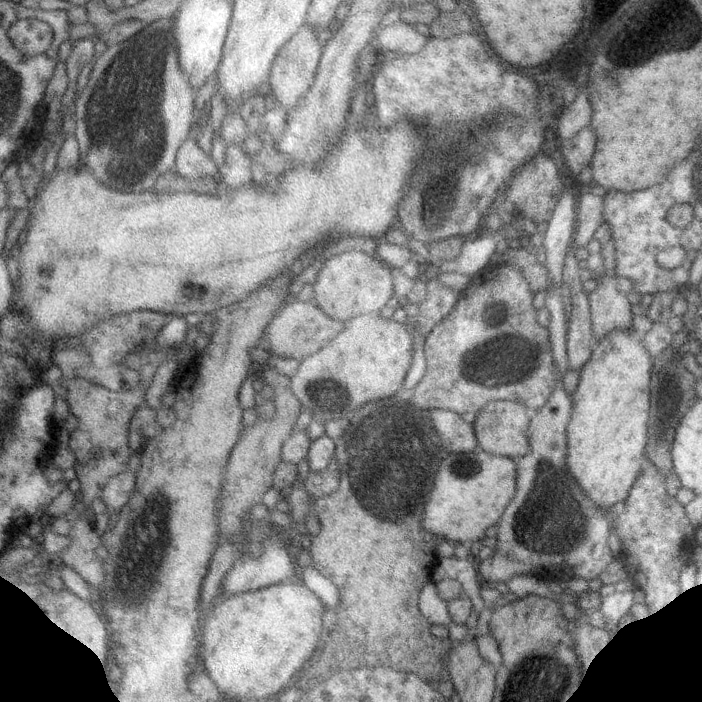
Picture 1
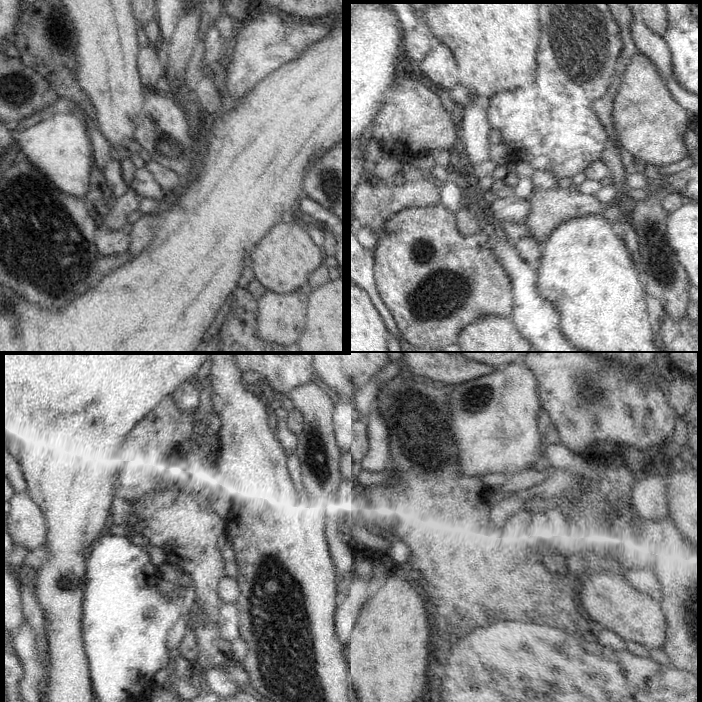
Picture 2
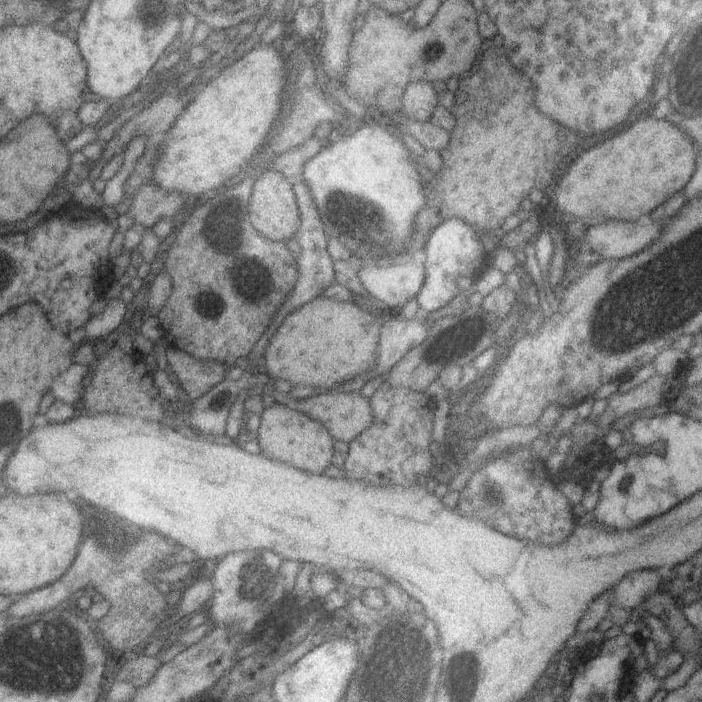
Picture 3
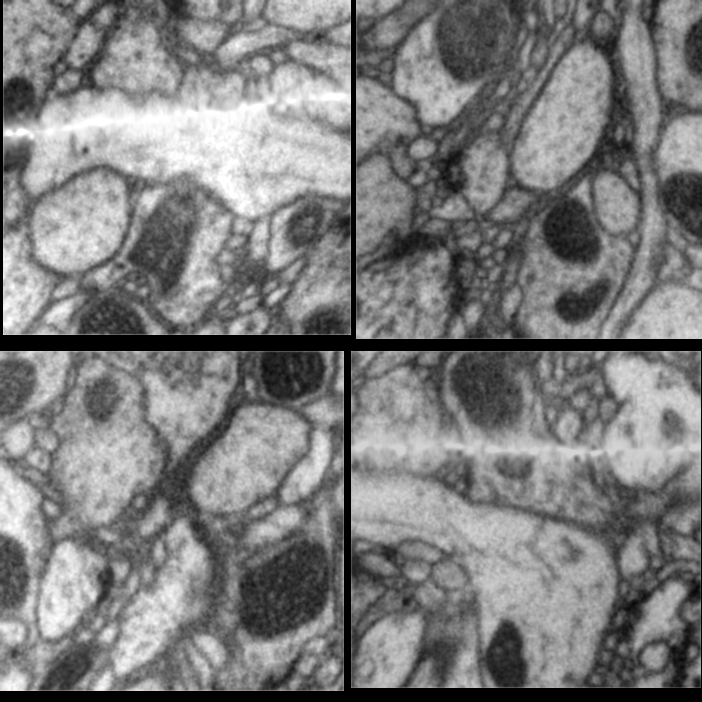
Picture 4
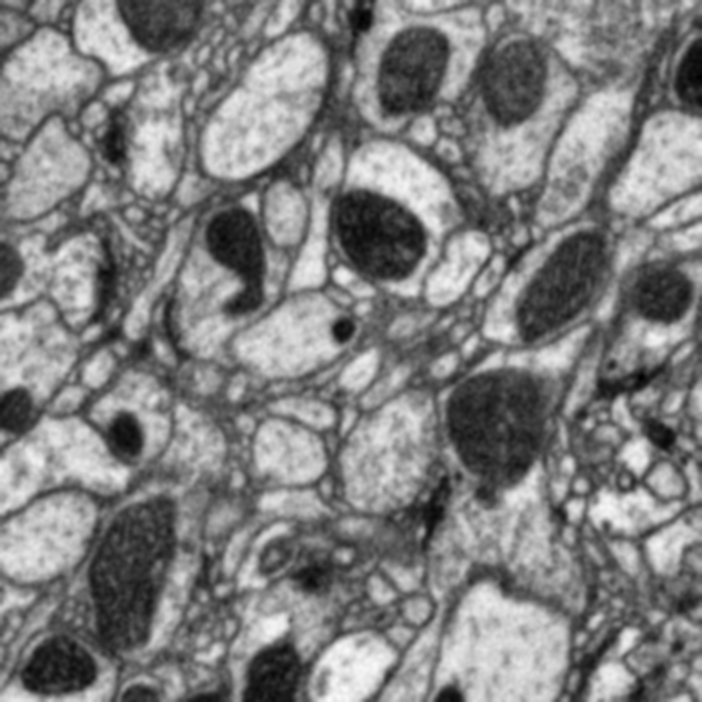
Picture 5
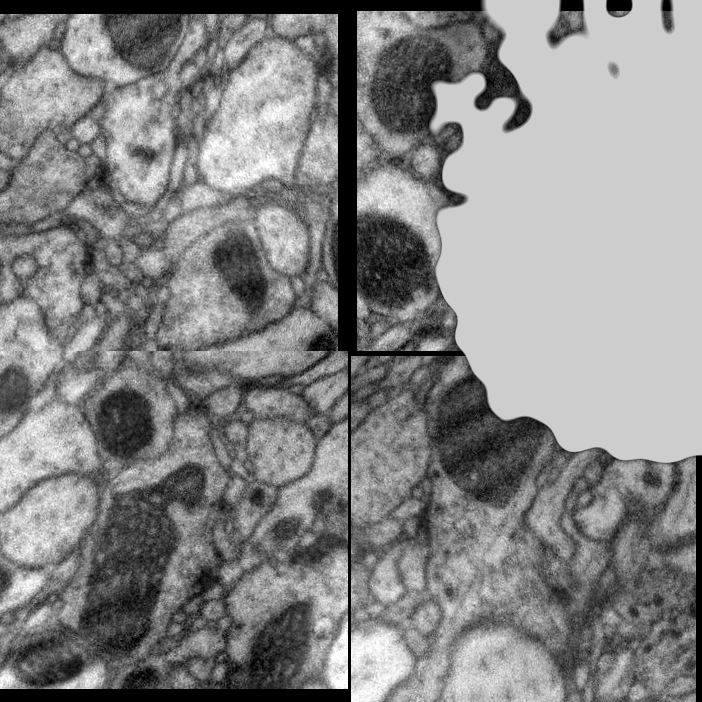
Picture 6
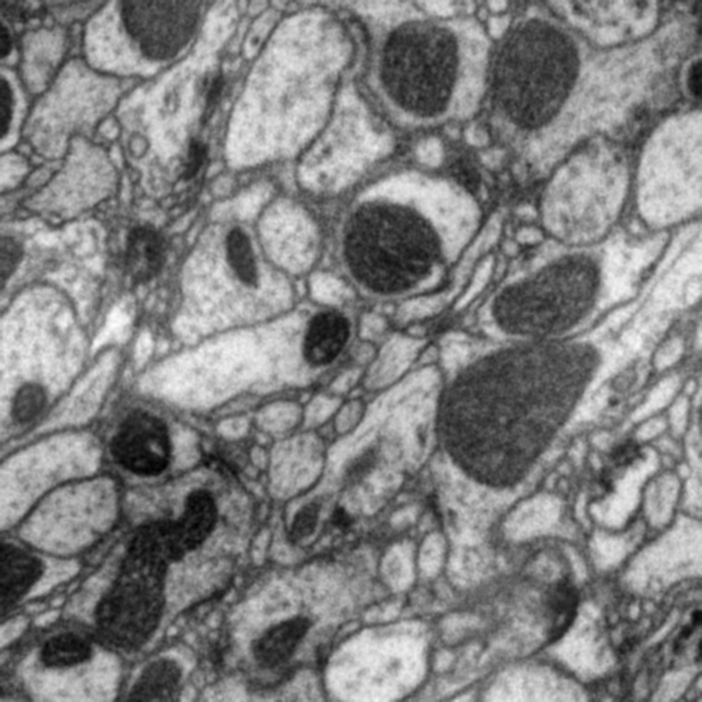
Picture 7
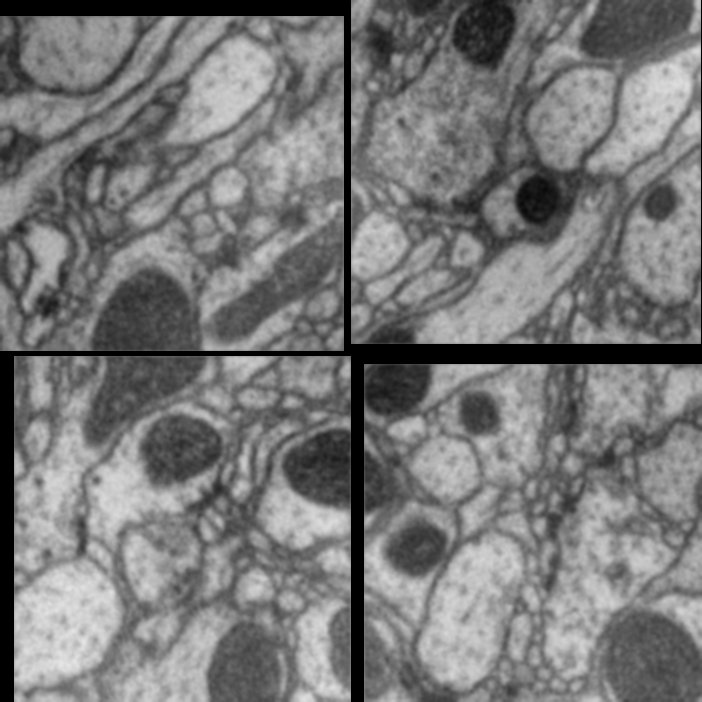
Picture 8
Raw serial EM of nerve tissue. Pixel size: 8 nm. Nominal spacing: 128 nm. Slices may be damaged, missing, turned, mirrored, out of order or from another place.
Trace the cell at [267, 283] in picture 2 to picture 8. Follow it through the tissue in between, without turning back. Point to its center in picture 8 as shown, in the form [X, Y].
[380, 242]

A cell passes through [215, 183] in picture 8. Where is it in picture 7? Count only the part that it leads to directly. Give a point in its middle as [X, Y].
[397, 569]

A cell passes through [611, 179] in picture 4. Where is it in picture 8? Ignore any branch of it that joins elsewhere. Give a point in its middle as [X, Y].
[448, 467]

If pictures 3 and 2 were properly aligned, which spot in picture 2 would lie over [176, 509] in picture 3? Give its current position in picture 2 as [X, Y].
[263, 113]

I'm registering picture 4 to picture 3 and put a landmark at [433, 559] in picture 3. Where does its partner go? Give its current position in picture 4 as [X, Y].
[464, 529]

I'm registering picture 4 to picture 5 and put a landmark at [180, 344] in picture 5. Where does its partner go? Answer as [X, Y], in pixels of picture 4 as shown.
[179, 2]

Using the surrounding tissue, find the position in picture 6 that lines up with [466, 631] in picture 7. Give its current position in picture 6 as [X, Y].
[455, 628]

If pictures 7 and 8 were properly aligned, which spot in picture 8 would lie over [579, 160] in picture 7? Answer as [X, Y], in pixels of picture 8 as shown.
[186, 599]

